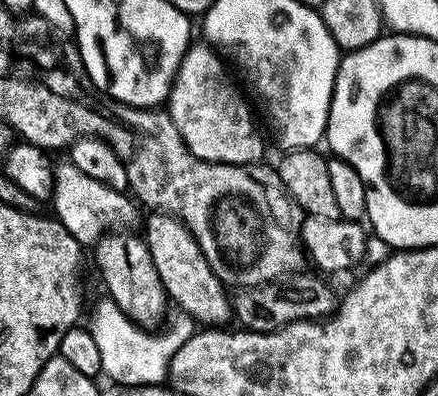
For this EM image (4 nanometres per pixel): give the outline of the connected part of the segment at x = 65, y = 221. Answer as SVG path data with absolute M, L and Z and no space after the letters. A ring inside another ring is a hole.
M68 161L59 162L54 169L54 203L53 214L58 222L76 237L76 241L83 245L97 243L100 236L111 229L122 229L137 217L139 208L129 194L108 189L108 185L100 185L100 181L92 181L92 177L80 173L76 165ZM135 207L135 208L134 208ZM138 210L138 211L137 211Z

